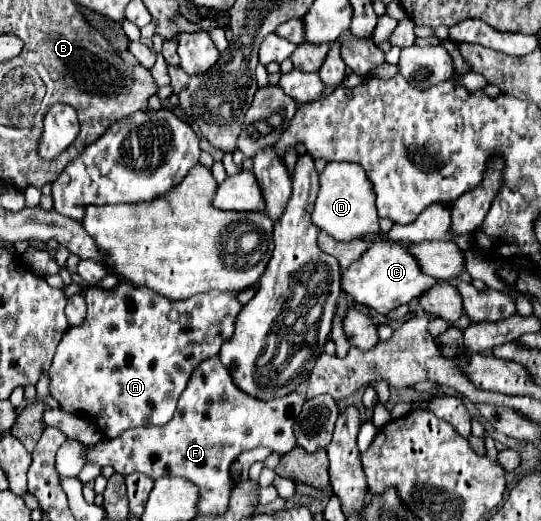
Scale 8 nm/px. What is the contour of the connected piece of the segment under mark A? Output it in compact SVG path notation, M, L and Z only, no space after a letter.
M126 280L112 290L88 288L84 292L88 314L84 324L68 328L62 336L52 366L50 394L70 414L86 414L96 420L98 428L108 438L118 438L128 428L164 426L172 420L178 396L184 392L192 372L208 358L218 356L220 346L234 334L236 316L242 310L238 292L206 292L192 300L168 300L146 288L136 288Z

